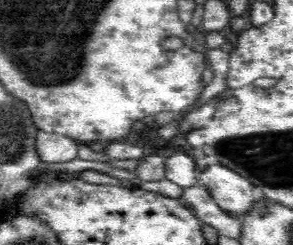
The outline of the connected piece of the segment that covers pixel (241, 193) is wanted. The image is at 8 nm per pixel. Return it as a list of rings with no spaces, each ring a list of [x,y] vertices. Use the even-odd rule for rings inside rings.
[[[222,163],[198,169],[196,185],[204,186],[210,192],[220,210],[241,218],[252,211],[255,201],[265,197],[258,186]]]

